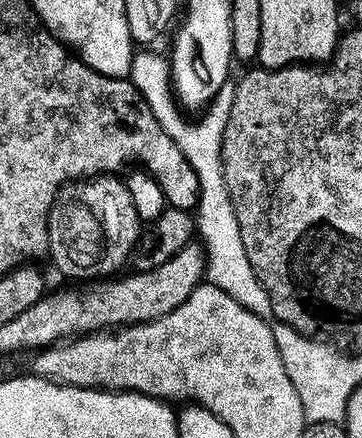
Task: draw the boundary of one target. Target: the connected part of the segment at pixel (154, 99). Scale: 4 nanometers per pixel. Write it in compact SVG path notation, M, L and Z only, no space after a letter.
M145 47L142 49L145 49L142 53L141 50L134 52L133 62L127 74L128 80L133 82L133 85L143 95L143 99L147 99L147 107L151 107L151 115L155 115L155 119L159 119L159 127L163 127L163 131L167 131L167 135L171 135L171 139L175 139L179 151L183 151L183 155L187 155L187 163L191 163L191 167L195 167L195 175L199 175L199 199L195 210L195 220L196 232L203 242L205 252L204 280L210 285L219 287L219 291L227 291L227 295L231 295L231 299L235 299L235 303L247 307L247 311L251 311L264 321L272 322L274 320L273 304L267 295L267 291L259 283L251 263L247 263L247 251L243 247L243 235L239 235L239 223L235 219L231 195L227 191L227 179L223 175L223 155L221 154L223 151L223 131L227 131L227 118L231 116L231 103L235 103L235 91L237 90L237 83L241 79L242 70L237 69L237 67L230 68L223 87L219 87L219 91L212 101L208 102L207 108L204 110L204 112L206 111L205 115L198 121L188 121L181 114L183 109L175 96L170 62L166 58L164 61L159 54L152 53L149 50L152 48Z

